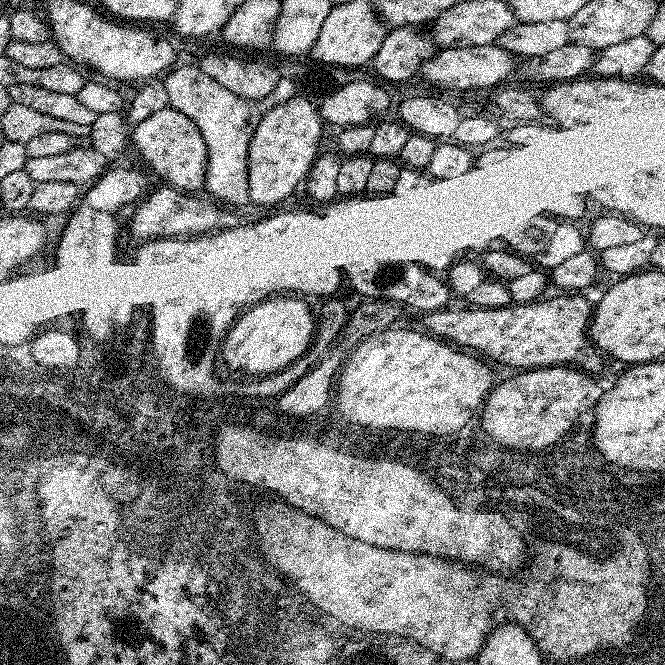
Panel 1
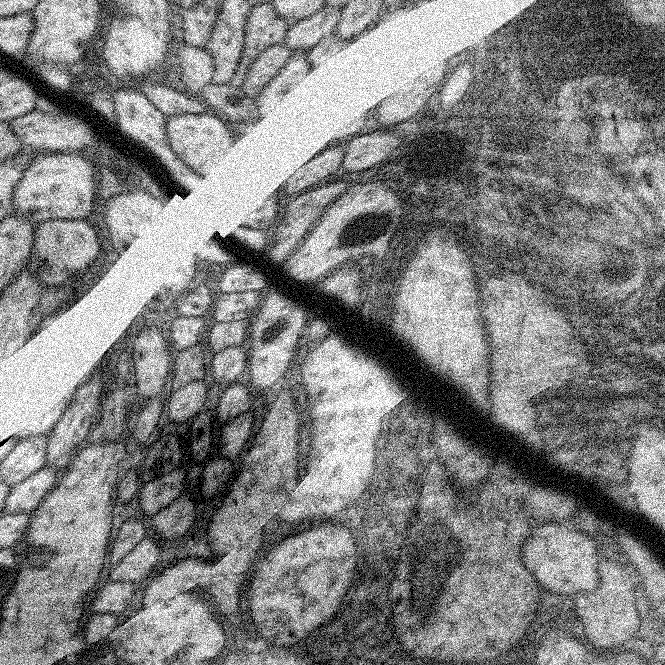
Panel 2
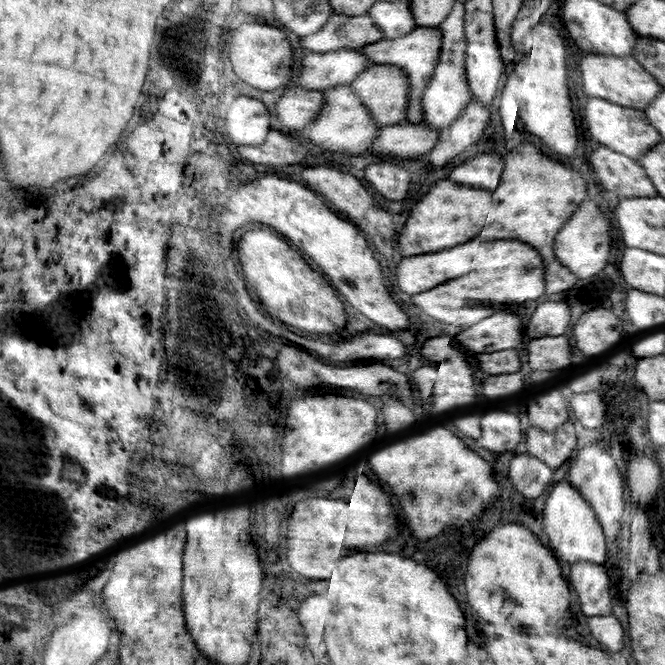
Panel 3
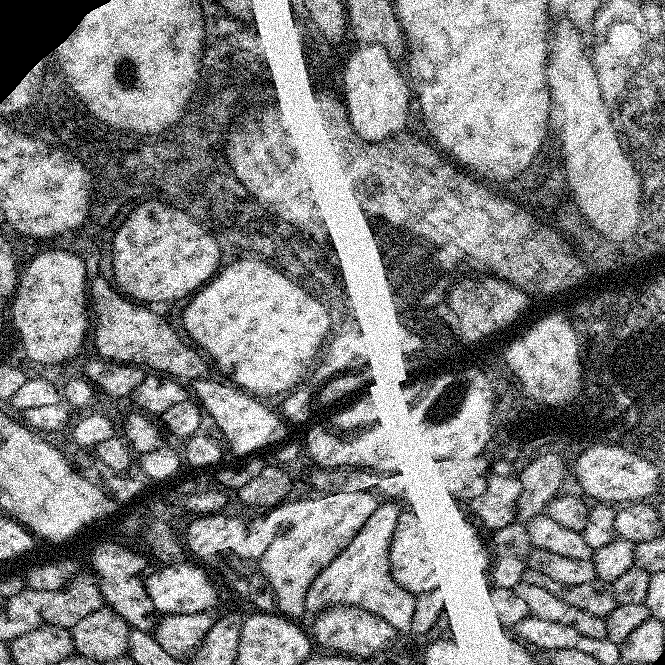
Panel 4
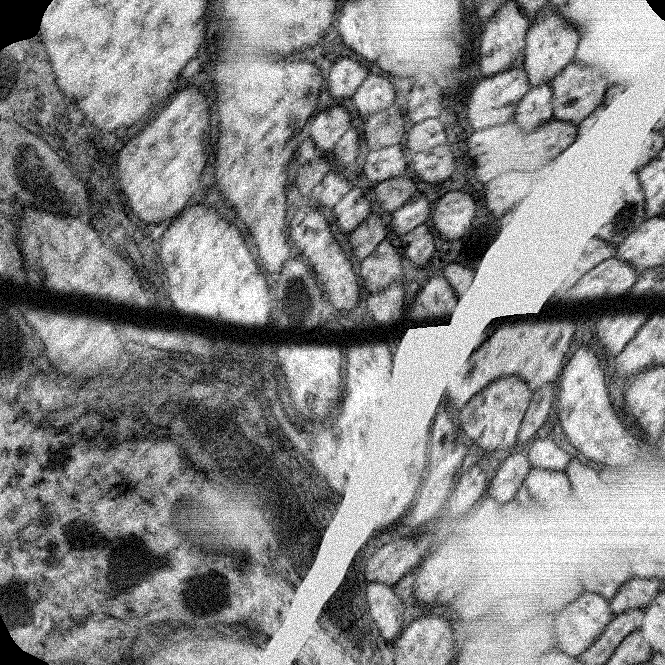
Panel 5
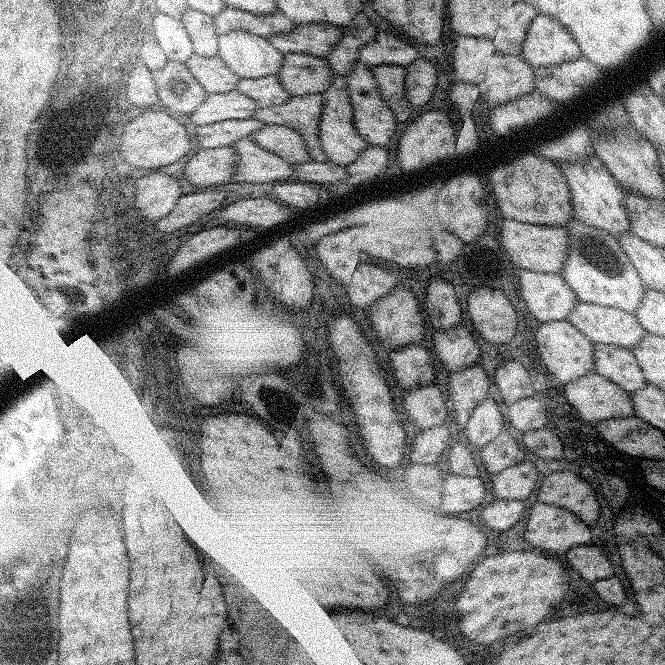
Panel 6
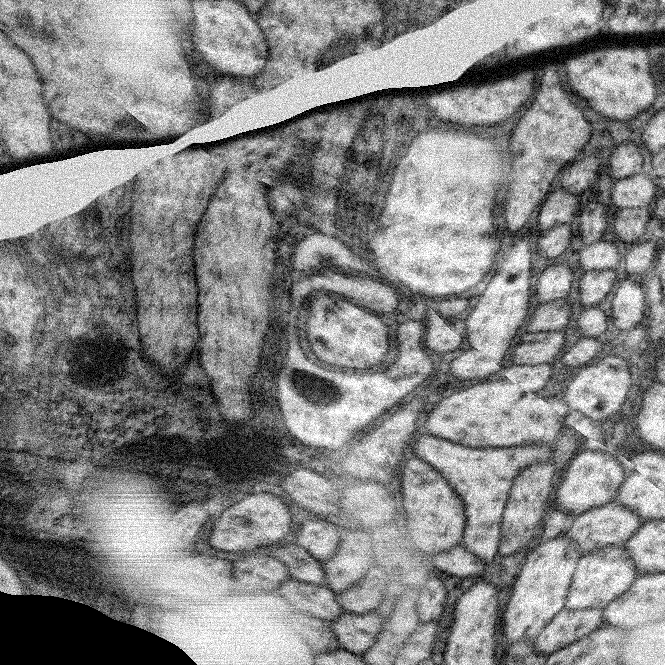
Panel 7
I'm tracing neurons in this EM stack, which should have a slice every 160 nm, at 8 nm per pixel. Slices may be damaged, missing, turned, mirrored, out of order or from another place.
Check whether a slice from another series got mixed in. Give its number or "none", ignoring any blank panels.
none

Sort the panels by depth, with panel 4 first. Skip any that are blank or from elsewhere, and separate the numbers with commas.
4, 7, 2, 1, 5, 6, 3

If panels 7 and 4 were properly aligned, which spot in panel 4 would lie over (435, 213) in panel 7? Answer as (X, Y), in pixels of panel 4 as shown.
(269, 312)

